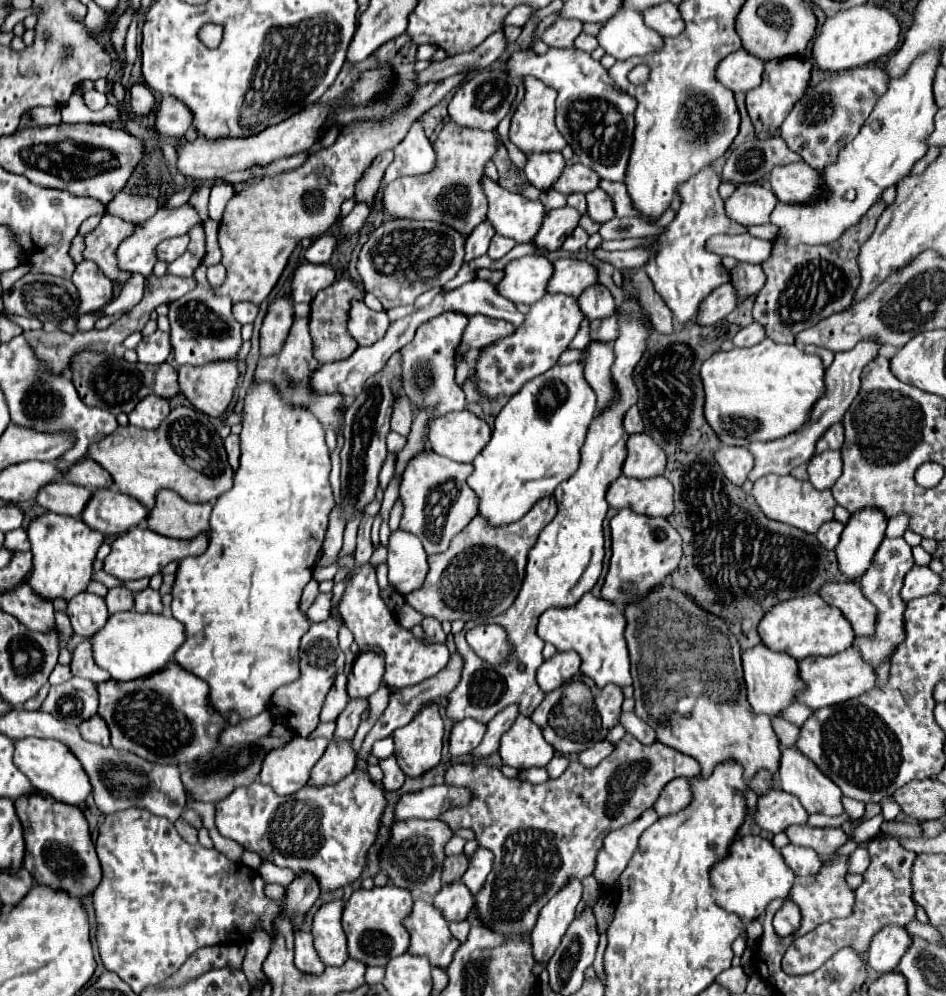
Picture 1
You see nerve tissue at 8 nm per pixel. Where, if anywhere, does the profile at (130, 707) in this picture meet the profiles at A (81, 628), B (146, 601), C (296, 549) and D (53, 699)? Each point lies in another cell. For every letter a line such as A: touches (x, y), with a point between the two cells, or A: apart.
A: apart
B: apart
C: touches (205, 683)
D: touches (98, 699)

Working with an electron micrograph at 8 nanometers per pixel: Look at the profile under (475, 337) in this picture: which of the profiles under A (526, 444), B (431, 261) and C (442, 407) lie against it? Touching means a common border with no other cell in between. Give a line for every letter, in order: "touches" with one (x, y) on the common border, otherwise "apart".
A: apart
B: apart
C: touches (462, 335)

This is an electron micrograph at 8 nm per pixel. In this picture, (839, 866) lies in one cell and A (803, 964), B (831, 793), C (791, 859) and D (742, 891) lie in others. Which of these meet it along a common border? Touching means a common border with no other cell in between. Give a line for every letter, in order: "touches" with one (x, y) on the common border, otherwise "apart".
A: touches (831, 920)
B: apart
C: touches (814, 873)
D: touches (791, 886)

